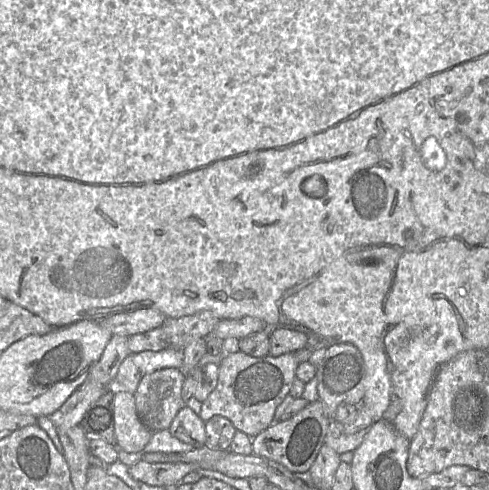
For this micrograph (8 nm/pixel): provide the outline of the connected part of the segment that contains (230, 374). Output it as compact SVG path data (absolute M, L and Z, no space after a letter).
M241 351L228 355L219 364L218 381L215 389L202 402L200 418L206 422L213 416L230 420L236 430L255 437L274 422L278 405L289 394L296 379L298 362L294 353L278 357L252 357Z

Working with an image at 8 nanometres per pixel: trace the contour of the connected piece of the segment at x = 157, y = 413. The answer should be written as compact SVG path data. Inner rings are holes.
M163 368L142 376L134 392L137 414L142 423L152 432L169 429L177 412L185 405L182 386L185 375L179 368Z

